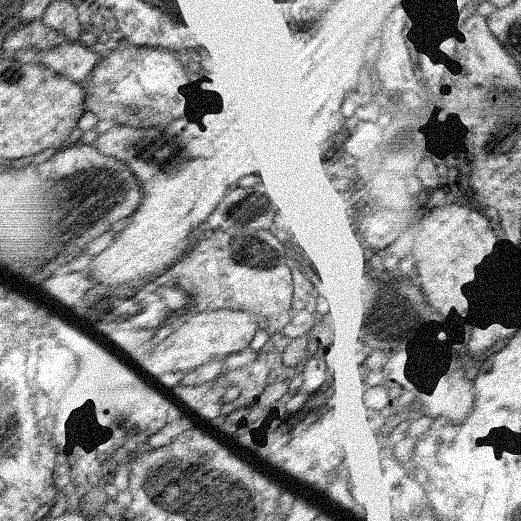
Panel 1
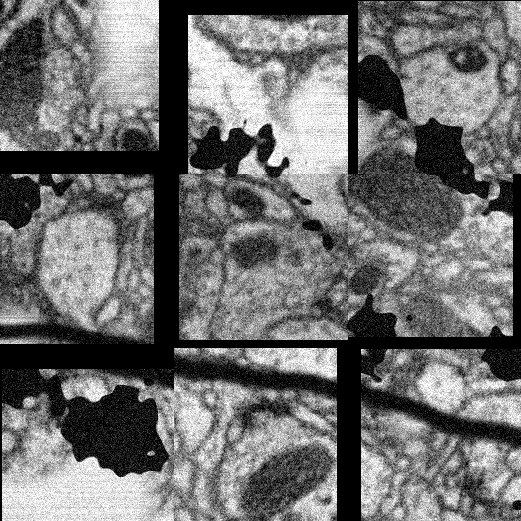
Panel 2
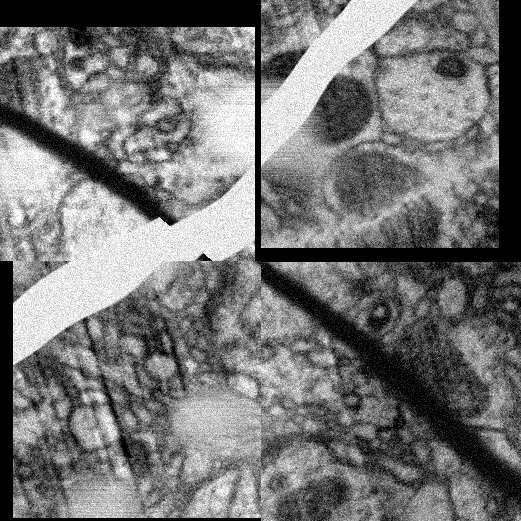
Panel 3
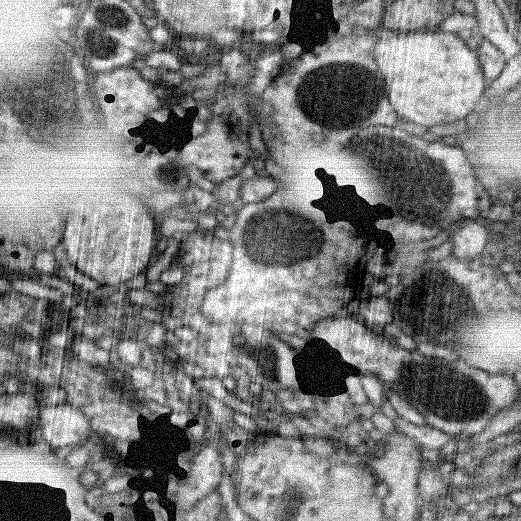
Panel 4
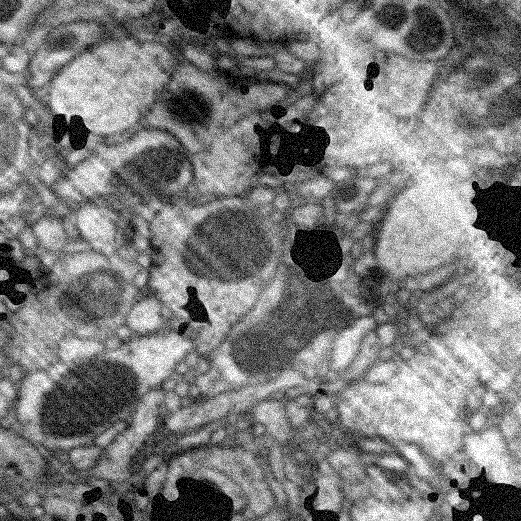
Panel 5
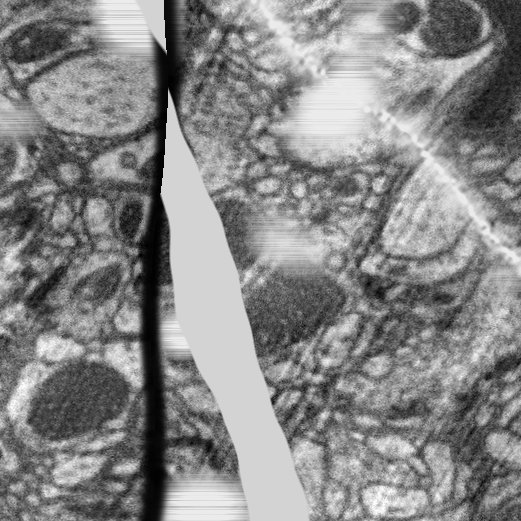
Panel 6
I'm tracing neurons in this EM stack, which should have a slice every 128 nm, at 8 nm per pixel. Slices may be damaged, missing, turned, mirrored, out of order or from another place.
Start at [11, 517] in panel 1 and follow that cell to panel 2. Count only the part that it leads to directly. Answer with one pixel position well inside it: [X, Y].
[482, 453]

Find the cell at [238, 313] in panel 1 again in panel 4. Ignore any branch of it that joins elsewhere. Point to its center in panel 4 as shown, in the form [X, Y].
[456, 400]

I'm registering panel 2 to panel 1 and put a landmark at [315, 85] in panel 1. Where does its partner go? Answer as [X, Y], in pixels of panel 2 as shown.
[239, 109]

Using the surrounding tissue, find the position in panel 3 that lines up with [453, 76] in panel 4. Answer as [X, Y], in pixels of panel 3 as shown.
[454, 93]

